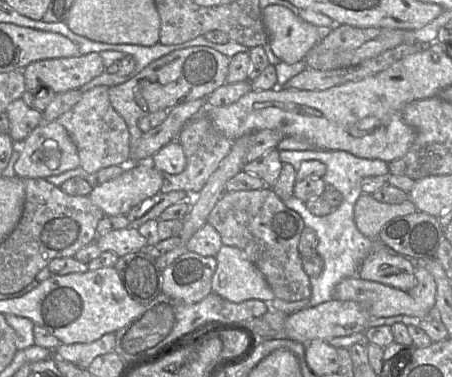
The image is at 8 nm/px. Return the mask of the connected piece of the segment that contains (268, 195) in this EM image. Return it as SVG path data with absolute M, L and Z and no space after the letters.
M272 188L225 192L210 212L207 223L218 231L223 245L237 247L257 267L275 297L287 302L295 302L310 297L310 277L303 269L302 258L298 251L300 236L306 226L300 215L287 208L283 201L273 192Z

